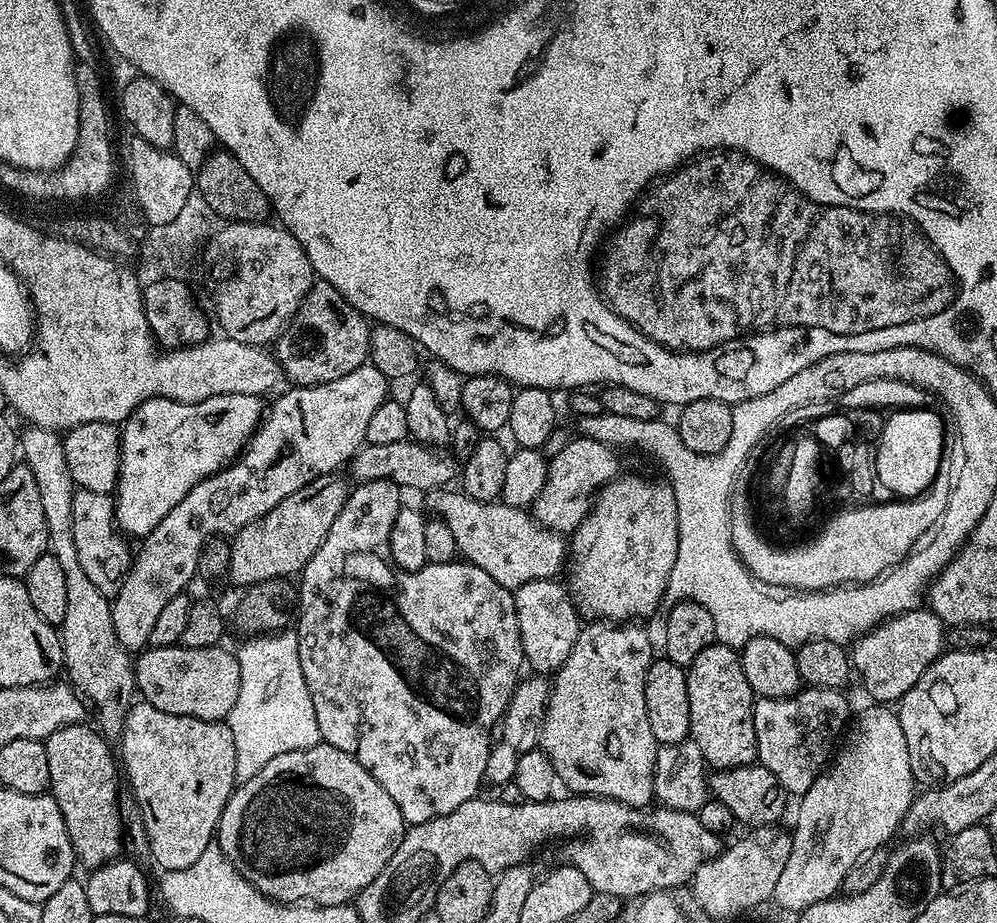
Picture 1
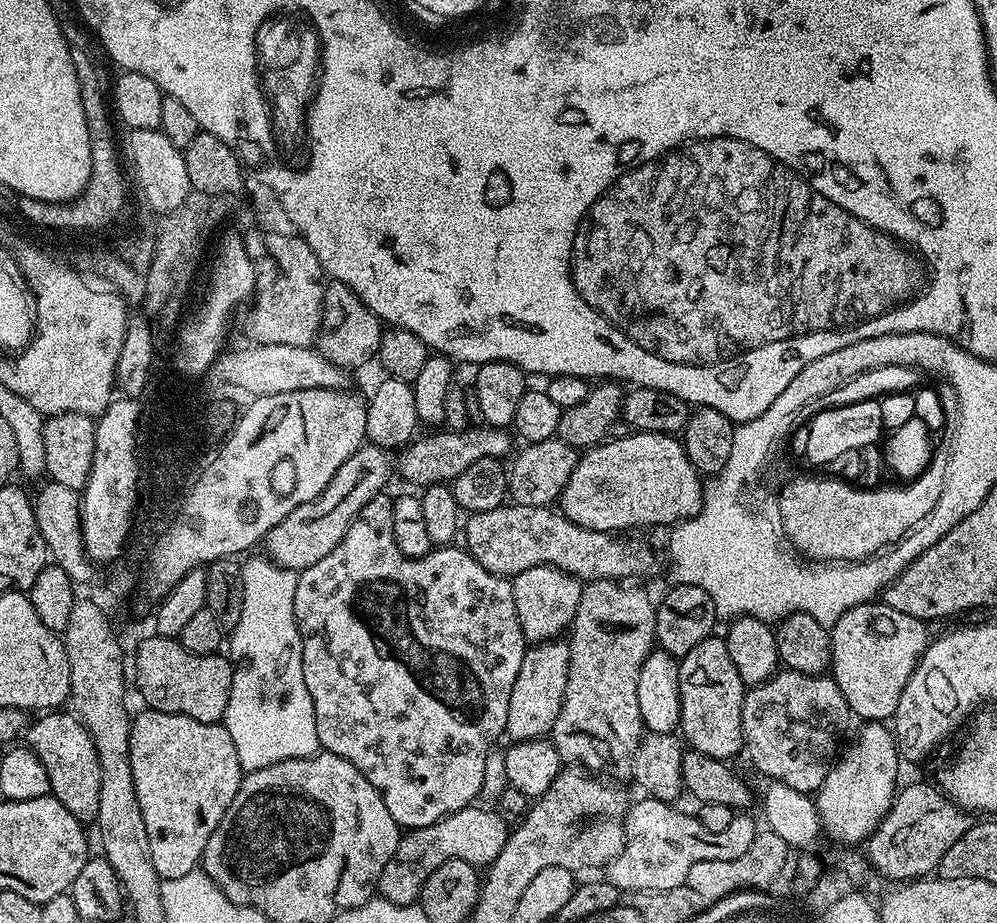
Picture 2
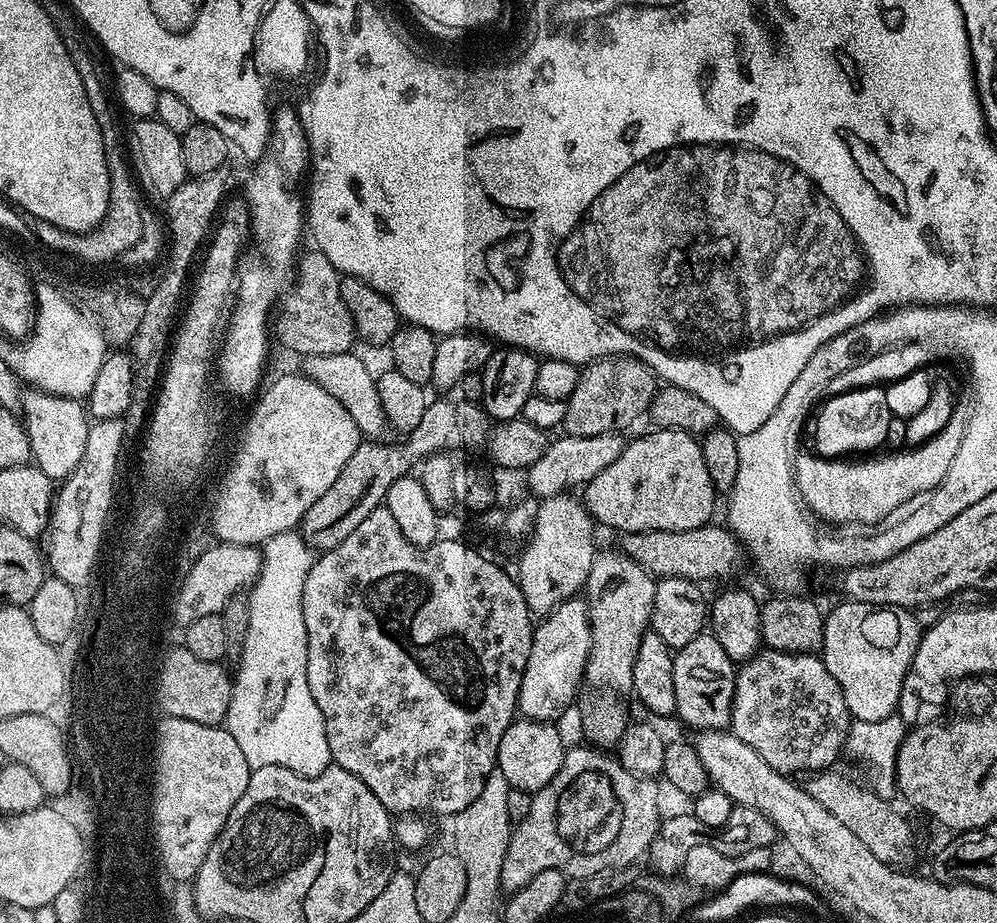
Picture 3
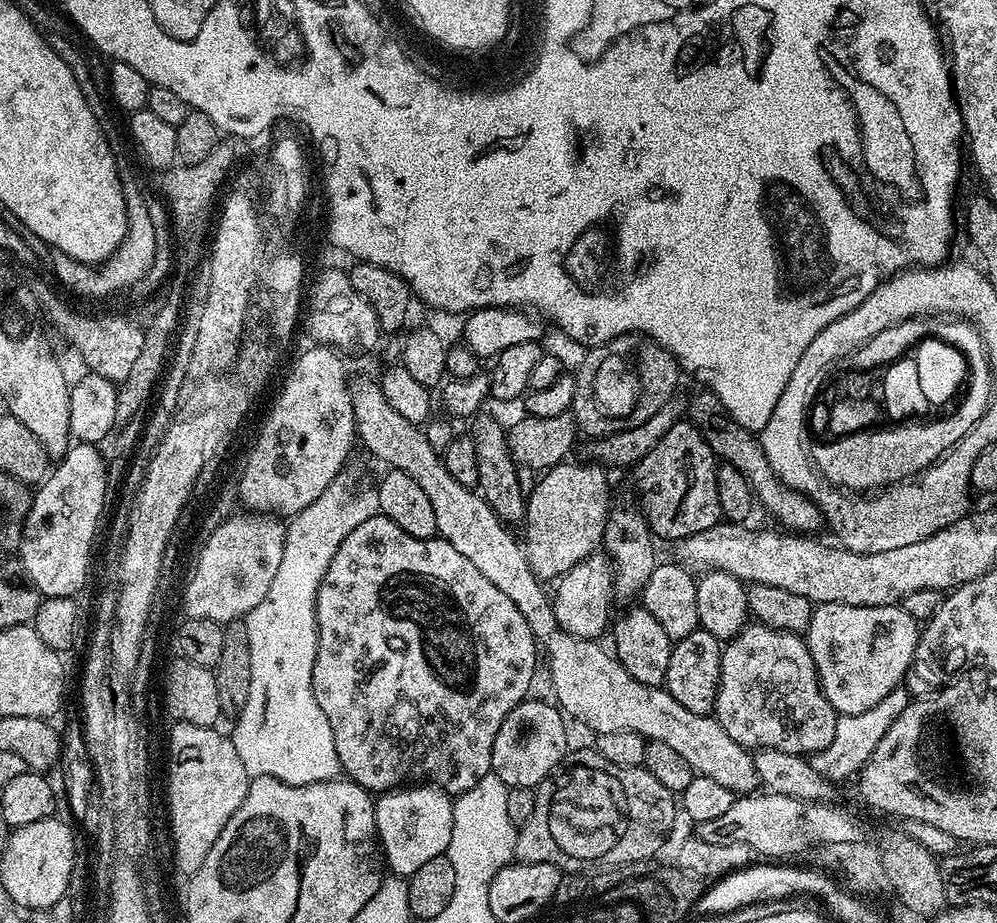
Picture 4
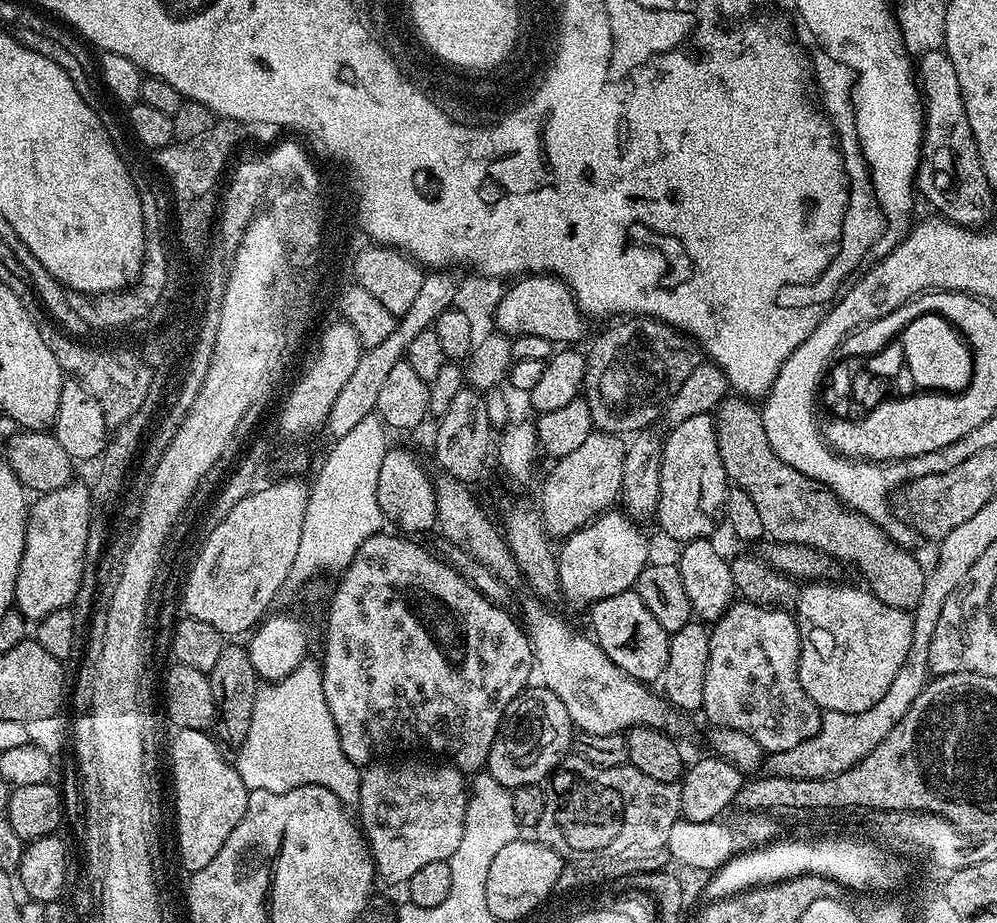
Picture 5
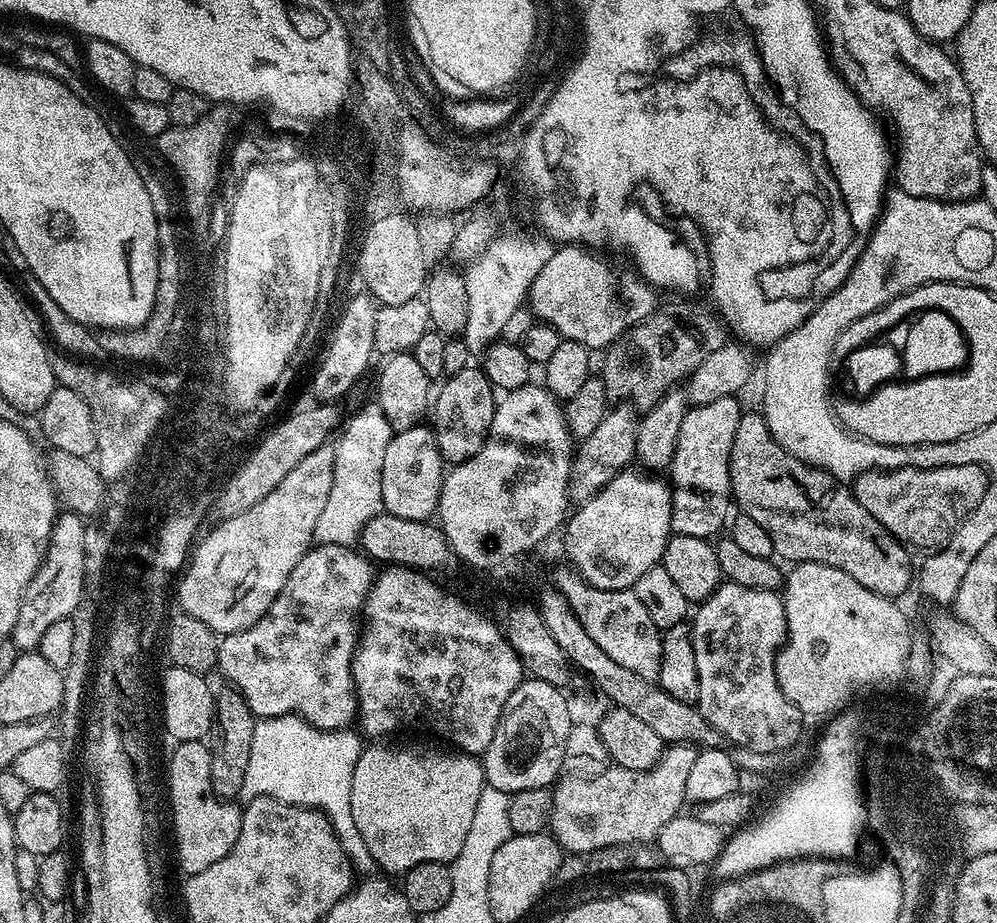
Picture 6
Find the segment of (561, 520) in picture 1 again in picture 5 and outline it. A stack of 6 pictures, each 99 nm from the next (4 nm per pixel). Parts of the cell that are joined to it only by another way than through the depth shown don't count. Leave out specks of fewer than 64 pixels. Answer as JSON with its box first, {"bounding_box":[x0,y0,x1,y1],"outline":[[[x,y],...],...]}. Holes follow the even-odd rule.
{"bounding_box":[655,414,730,542],"outline":[[[698,414],[671,429],[663,437],[662,478],[660,479],[660,501],[656,507],[655,519],[660,520],[660,528],[672,540],[687,542],[711,537],[712,531],[724,520],[724,503],[730,481],[722,466],[722,454],[718,454],[716,421],[709,414]]]}

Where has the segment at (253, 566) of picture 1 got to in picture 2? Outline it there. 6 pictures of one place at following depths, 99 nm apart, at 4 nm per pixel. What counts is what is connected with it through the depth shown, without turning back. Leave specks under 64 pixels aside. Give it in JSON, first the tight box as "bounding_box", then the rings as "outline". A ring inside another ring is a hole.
{"bounding_box":[262,443,394,570],"outline":[[[365,443],[354,454],[350,454],[342,466],[338,466],[334,478],[330,478],[326,490],[322,490],[318,498],[302,502],[302,506],[290,510],[290,514],[286,514],[286,518],[268,532],[262,541],[263,551],[273,564],[281,564],[283,568],[303,570],[314,566],[314,562],[326,558],[326,554],[330,554],[330,550],[342,542],[346,530],[350,530],[362,506],[387,489],[384,487],[388,484],[391,472],[394,472],[393,453],[376,444]]]}

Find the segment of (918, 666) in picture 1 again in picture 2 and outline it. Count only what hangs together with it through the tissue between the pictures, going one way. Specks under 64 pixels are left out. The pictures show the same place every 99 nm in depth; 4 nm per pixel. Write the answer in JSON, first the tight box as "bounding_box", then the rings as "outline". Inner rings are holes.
{"bounding_box":[830,602,930,722],"outline":[[[873,602],[859,604],[846,610],[846,614],[842,614],[842,618],[838,618],[838,622],[831,625],[830,631],[832,633],[830,675],[846,698],[849,713],[853,717],[861,716],[861,721],[864,722],[891,721],[896,714],[898,698],[902,690],[906,690],[906,682],[910,682],[910,674],[914,674],[924,649],[930,643],[930,633],[925,621],[910,614],[902,614],[902,610],[894,610],[883,602]]]}

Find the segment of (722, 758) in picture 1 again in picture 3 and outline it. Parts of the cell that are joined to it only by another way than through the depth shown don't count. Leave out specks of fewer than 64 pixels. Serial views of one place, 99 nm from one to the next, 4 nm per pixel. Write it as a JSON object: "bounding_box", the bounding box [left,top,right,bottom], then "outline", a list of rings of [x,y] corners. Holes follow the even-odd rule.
{"bounding_box":[674,634,737,732],"outline":[[[701,634],[686,646],[675,649],[674,662],[674,702],[675,715],[692,730],[719,732],[727,729],[732,722],[732,703],[737,669],[726,650],[711,634]]]}

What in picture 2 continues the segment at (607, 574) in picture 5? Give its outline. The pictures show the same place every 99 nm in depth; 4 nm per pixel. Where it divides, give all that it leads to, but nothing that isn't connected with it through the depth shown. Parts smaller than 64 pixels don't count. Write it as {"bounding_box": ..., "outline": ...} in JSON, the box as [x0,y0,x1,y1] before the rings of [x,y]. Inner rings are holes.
{"bounding_box":[504,639,570,741],"outline":[[[563,639],[545,640],[525,651],[518,678],[514,678],[514,690],[510,690],[510,710],[506,710],[504,731],[509,741],[538,740],[551,733],[562,710],[569,670],[570,650]]]}

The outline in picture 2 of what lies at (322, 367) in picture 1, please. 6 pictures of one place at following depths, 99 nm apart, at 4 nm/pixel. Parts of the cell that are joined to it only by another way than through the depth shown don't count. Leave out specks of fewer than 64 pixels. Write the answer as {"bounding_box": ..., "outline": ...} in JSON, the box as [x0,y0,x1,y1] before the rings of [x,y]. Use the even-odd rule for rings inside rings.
{"bounding_box":[318,279,382,370],"outline":[[[333,279],[325,283],[322,328],[323,331],[318,336],[318,350],[339,368],[353,370],[352,368],[362,367],[367,360],[377,359],[380,351],[382,321],[363,304],[358,294],[354,294],[354,290],[350,290],[350,286]]]}

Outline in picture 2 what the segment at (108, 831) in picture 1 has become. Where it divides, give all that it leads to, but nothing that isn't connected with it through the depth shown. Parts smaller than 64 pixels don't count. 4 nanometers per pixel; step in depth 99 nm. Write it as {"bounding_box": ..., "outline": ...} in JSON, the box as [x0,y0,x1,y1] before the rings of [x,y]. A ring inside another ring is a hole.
{"bounding_box":[26,710,102,822],"outline":[[[52,710],[41,715],[44,716],[41,720],[33,719],[26,729],[26,744],[34,754],[38,754],[42,766],[46,766],[46,774],[50,774],[51,795],[80,821],[92,822],[97,819],[102,786],[98,750],[92,741],[91,732],[84,727],[79,715],[64,711]]]}

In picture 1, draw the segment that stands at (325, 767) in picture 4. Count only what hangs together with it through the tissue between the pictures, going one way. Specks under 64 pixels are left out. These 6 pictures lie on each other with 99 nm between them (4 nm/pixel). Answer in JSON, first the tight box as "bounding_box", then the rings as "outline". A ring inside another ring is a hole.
{"bounding_box":[226,630,321,782],"outline":[[[277,630],[245,640],[248,641],[236,652],[242,674],[238,702],[226,717],[228,729],[234,734],[236,778],[240,782],[254,778],[278,754],[321,743],[314,702],[310,702],[310,690],[306,690],[306,678],[302,678],[302,662],[298,662],[295,631]]]}

